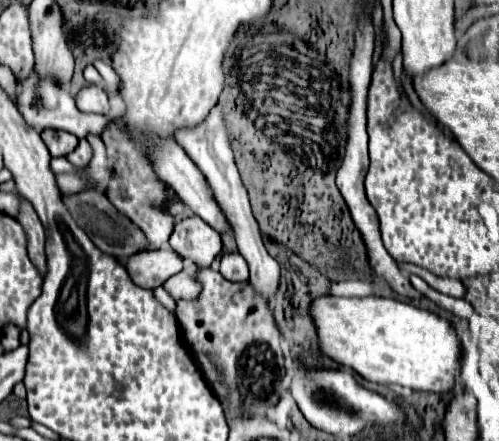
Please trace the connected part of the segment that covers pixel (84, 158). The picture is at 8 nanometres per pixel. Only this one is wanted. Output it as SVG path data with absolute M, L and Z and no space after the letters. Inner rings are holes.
M80 140L80 144L76 146L76 150L70 152L66 158L68 158L74 166L84 168L84 166L90 162L90 158L92 158L92 148L90 148L88 140Z

